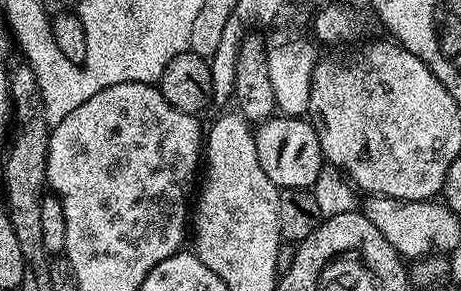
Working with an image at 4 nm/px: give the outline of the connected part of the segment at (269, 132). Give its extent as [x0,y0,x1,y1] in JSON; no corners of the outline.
[254,114,326,190]

